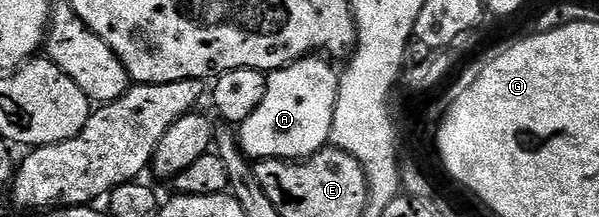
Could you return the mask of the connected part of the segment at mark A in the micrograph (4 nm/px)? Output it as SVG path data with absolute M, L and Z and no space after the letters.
M311 53L305 59L297 59L295 63L289 63L279 71L272 71L266 75L264 101L260 101L256 113L252 113L252 117L242 122L237 132L238 141L242 144L242 151L246 156L254 161L259 159L301 161L310 158L330 143L340 78L339 72L337 70L334 72L330 66L332 63L329 58Z

